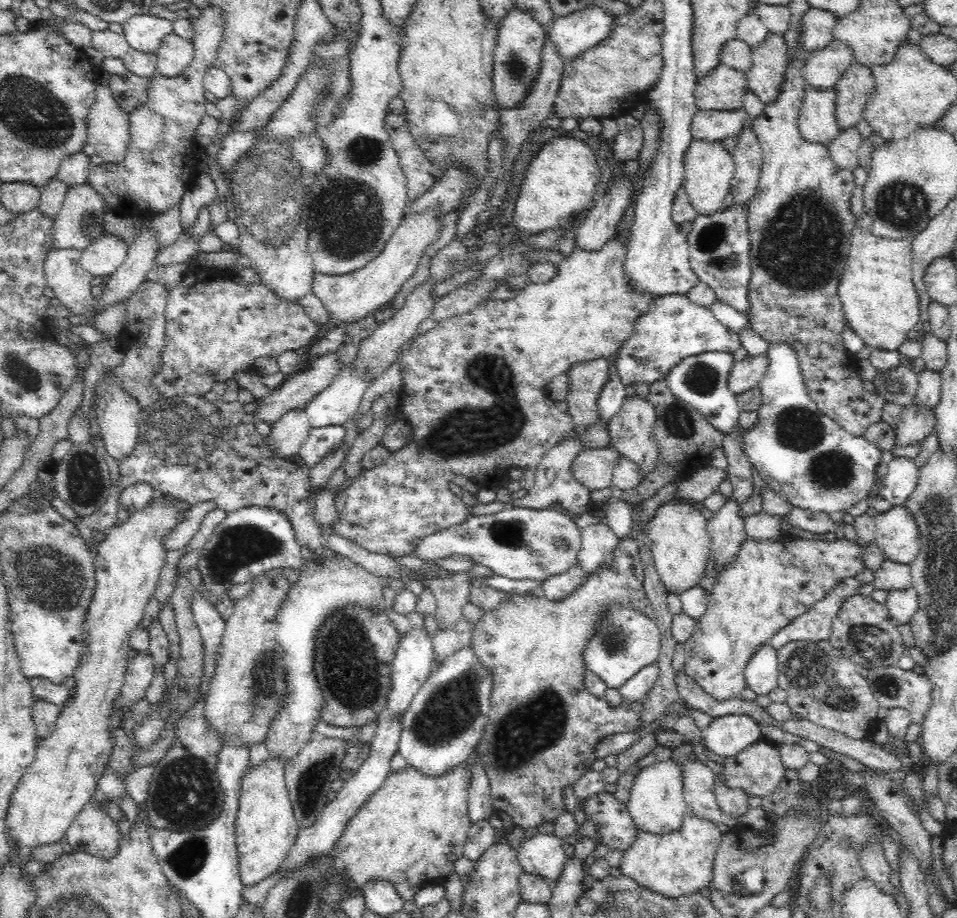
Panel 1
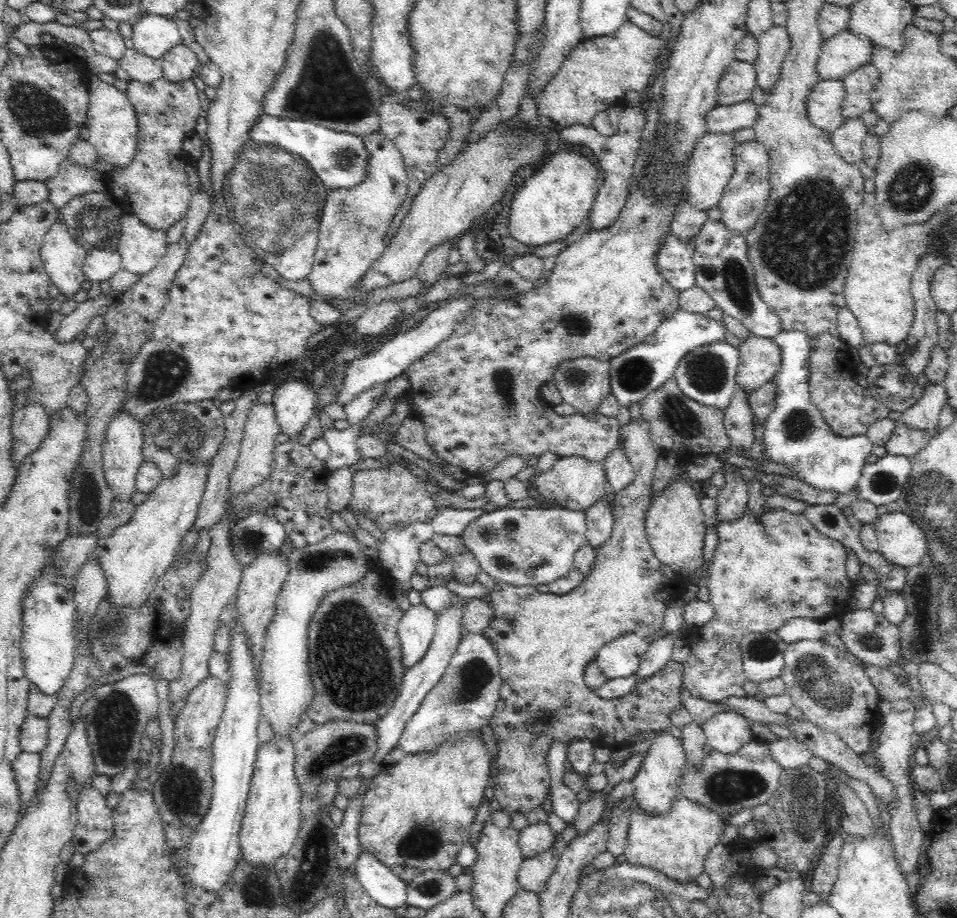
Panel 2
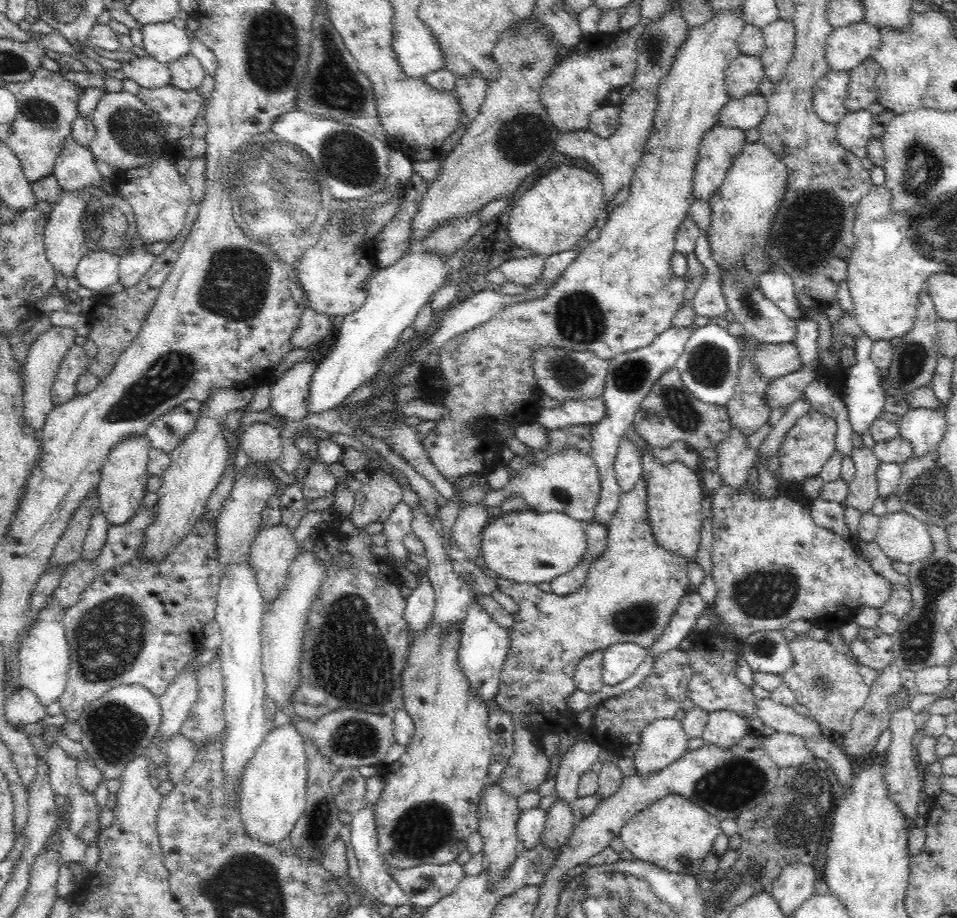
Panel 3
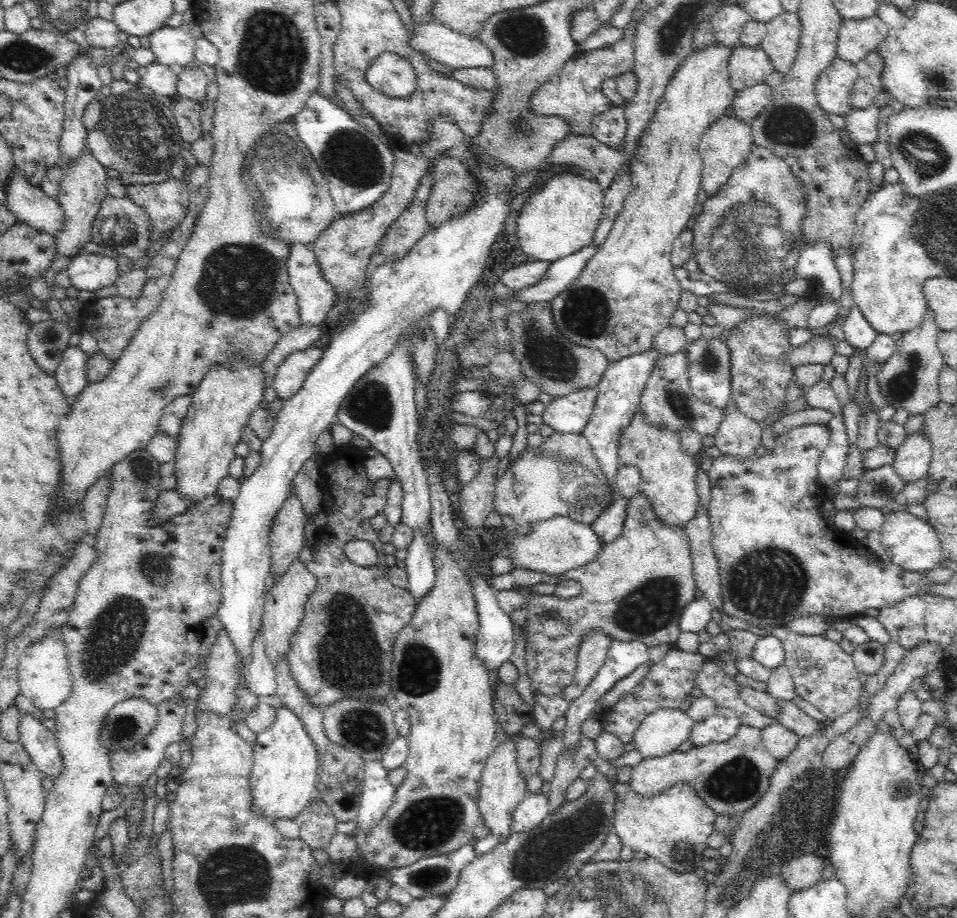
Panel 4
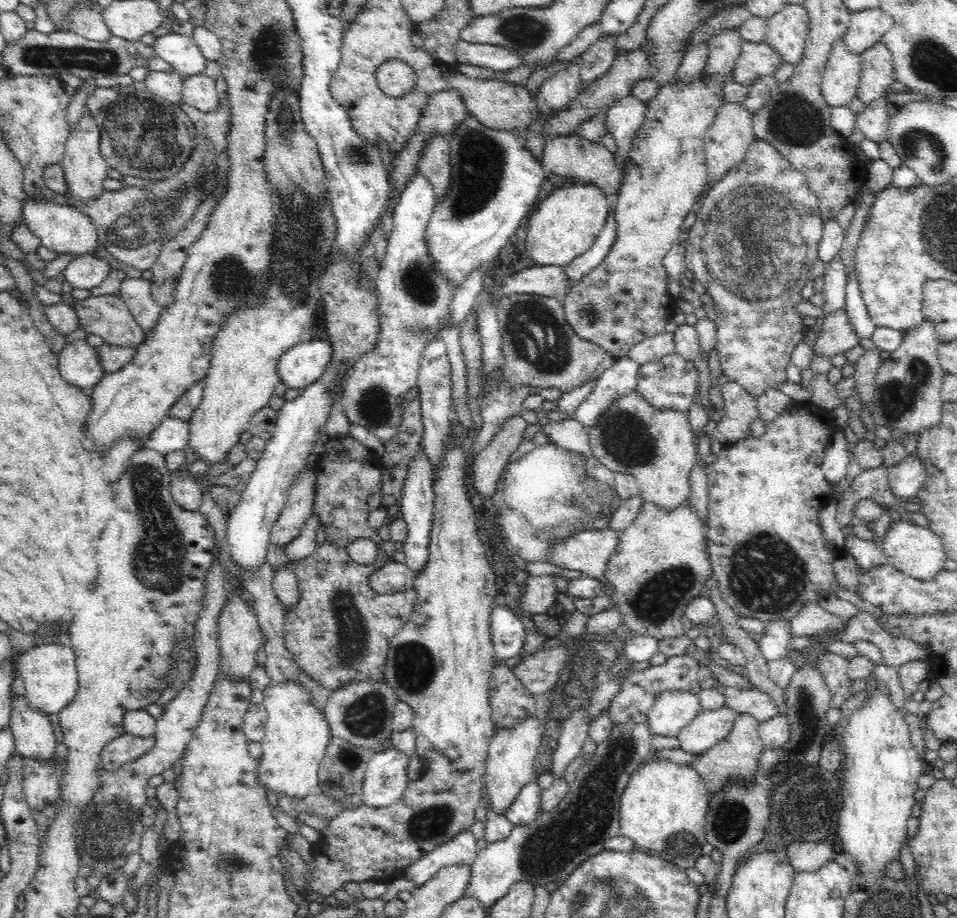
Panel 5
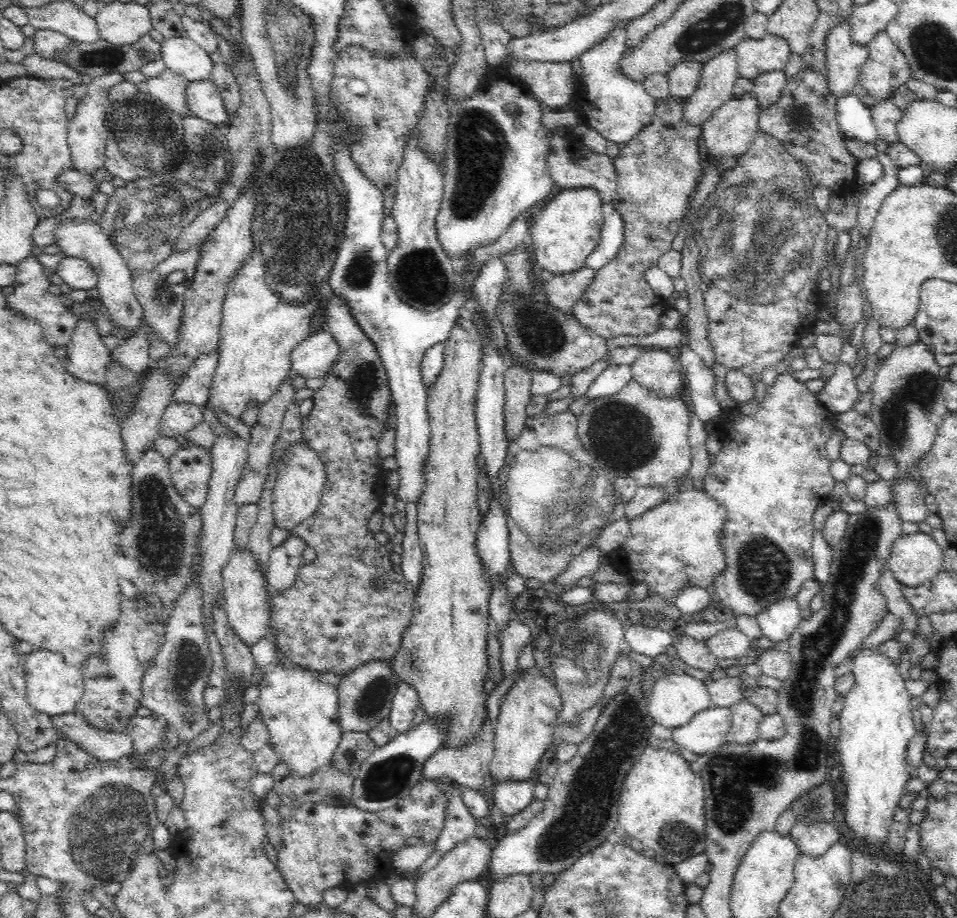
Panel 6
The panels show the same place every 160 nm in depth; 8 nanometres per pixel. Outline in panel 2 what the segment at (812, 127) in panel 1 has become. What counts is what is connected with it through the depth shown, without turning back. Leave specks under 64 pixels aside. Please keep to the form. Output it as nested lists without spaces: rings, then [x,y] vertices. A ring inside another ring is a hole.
[[[819,80],[812,87],[805,103],[808,121],[814,127],[832,134],[845,120],[841,114],[844,94],[846,91],[842,81]]]

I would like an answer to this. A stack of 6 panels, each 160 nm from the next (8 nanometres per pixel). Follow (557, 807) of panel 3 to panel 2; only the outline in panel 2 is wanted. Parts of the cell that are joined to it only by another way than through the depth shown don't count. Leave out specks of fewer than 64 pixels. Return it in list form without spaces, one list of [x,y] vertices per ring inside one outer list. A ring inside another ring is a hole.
[[[556,838],[553,845],[547,851],[528,857],[520,866],[517,882],[519,887],[539,894],[543,891],[544,884],[550,880],[552,874],[556,871],[562,851],[565,849],[560,838]]]

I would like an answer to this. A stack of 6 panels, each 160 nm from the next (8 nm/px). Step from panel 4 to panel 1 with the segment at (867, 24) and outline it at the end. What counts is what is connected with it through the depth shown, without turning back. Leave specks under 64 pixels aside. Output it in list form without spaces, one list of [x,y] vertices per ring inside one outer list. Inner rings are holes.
[[[833,38],[828,46],[812,52],[806,58],[800,74],[808,81],[809,88],[833,90],[844,70],[852,65],[852,56],[848,45]]]

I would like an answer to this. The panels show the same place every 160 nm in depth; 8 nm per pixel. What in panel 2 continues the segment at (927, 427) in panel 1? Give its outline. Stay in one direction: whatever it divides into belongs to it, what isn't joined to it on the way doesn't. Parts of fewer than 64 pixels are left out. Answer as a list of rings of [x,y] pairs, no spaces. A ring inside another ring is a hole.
[[[898,421],[885,447],[889,455],[913,457],[928,444],[931,438],[929,432],[906,426]]]

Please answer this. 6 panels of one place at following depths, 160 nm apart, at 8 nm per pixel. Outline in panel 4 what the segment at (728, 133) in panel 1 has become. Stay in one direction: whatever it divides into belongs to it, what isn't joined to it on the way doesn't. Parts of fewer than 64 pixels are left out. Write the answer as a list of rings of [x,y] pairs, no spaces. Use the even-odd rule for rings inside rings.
[[[760,83],[739,90],[731,102],[729,114],[750,123],[767,107],[772,98],[771,89],[766,83]]]

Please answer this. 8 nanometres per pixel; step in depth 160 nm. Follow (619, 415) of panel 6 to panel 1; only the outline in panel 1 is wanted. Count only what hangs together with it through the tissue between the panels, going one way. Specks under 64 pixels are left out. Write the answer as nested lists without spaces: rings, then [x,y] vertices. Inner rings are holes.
[[[674,500],[660,505],[647,526],[650,550],[662,587],[670,598],[678,598],[681,592],[700,584],[700,580],[711,573],[707,566],[710,538],[708,521],[692,504]]]

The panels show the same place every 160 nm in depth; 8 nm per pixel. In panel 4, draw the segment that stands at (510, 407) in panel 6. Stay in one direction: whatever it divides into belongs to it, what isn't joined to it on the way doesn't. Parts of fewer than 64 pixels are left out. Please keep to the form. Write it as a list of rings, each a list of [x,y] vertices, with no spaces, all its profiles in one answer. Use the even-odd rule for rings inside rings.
[[[494,456],[489,460],[481,461],[478,474],[463,486],[459,494],[458,513],[469,530],[484,528],[484,521],[494,510],[496,464],[498,459]]]

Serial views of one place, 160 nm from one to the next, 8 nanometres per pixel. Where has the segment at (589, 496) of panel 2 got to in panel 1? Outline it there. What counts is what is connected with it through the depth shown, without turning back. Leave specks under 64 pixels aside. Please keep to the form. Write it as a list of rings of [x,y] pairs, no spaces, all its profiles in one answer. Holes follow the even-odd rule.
[[[611,443],[604,448],[586,448],[573,460],[572,476],[587,490],[608,488],[613,484],[613,472],[622,457]]]

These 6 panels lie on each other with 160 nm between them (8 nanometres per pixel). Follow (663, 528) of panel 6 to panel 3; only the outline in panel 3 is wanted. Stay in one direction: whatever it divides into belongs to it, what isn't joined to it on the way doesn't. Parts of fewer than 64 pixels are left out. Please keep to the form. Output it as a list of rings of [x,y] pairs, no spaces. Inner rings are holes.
[[[640,474],[632,490],[623,492],[619,497],[618,508],[607,526],[606,548],[591,564],[584,586],[576,592],[571,592],[570,595],[558,596],[553,592],[541,591],[534,584],[518,584],[516,581],[491,576],[476,567],[472,561],[461,560],[458,557],[452,560],[454,573],[468,584],[470,592],[484,596],[495,589],[500,590],[518,605],[517,612],[512,613],[514,624],[511,629],[504,628],[510,637],[510,650],[506,652],[499,689],[494,698],[496,709],[510,714],[514,726],[512,756],[503,774],[495,780],[512,798],[518,799],[528,792],[538,793],[540,784],[547,781],[550,760],[541,751],[536,735],[550,732],[552,724],[548,720],[562,718],[564,724],[568,724],[566,720],[577,720],[578,712],[574,712],[568,706],[567,700],[577,690],[574,675],[580,660],[587,654],[603,651],[622,642],[632,642],[645,649],[650,647],[650,644],[659,638],[664,628],[668,626],[680,599],[690,591],[686,575],[688,559],[660,547],[651,533],[647,515],[647,487],[643,474]]]

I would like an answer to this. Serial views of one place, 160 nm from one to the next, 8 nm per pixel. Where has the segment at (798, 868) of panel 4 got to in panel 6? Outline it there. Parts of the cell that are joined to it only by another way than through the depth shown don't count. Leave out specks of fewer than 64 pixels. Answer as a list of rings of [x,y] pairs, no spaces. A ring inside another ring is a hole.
[[[826,821],[813,823],[796,823],[789,834],[796,843],[799,854],[810,855],[815,858],[824,854],[838,840],[838,832],[834,826]]]

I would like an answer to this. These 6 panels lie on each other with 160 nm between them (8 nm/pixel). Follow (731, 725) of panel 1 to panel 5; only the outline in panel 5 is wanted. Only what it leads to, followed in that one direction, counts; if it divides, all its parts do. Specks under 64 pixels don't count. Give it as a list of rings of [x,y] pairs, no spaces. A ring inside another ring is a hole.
[[[726,704],[713,711],[701,710],[688,726],[680,729],[678,734],[680,749],[692,755],[706,753],[732,732],[736,715],[737,712]]]

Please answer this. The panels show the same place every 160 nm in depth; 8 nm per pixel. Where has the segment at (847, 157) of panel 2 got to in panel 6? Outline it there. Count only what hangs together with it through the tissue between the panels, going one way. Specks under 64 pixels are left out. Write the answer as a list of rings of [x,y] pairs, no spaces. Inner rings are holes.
[[[892,99],[877,100],[870,108],[870,119],[876,129],[877,138],[886,144],[898,141],[896,124],[902,116],[902,111],[894,105]]]

